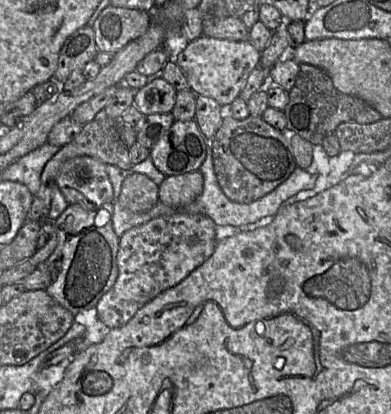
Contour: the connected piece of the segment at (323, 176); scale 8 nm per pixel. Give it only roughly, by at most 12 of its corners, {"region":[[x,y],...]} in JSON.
{"region":[[314,145],[312,163],[305,169],[318,174],[319,193],[348,176],[355,153],[329,157]]}

